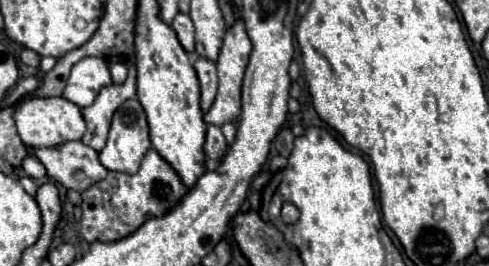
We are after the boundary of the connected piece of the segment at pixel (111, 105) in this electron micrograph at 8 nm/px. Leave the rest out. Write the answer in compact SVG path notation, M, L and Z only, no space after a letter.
M129 67L129 77L123 85L109 85L103 87L95 99L93 105L81 109L83 119L87 123L87 131L83 135L83 143L93 147L95 151L101 151L107 141L111 117L119 105L123 105L127 99L135 97L135 67Z

